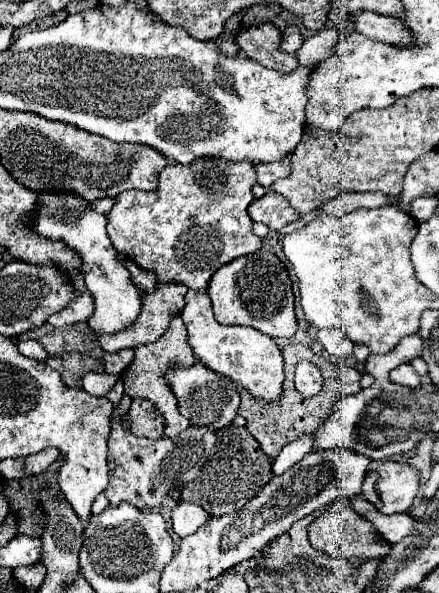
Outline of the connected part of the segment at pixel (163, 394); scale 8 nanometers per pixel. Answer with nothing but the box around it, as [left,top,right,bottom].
[123,316,195,436]

